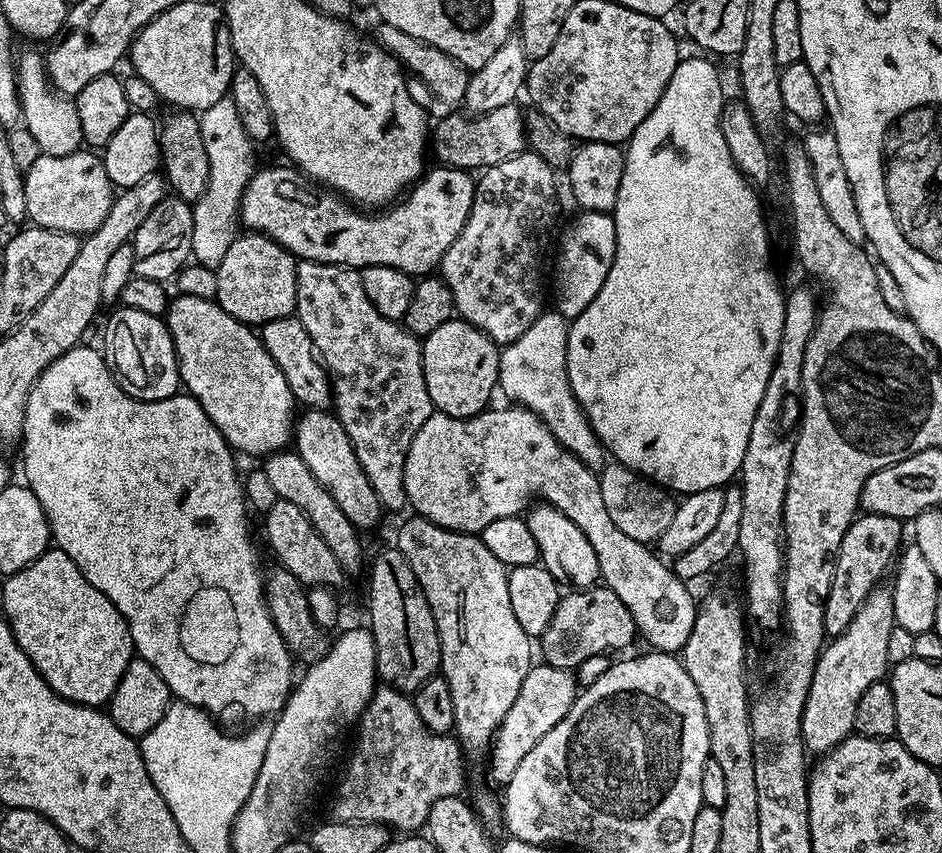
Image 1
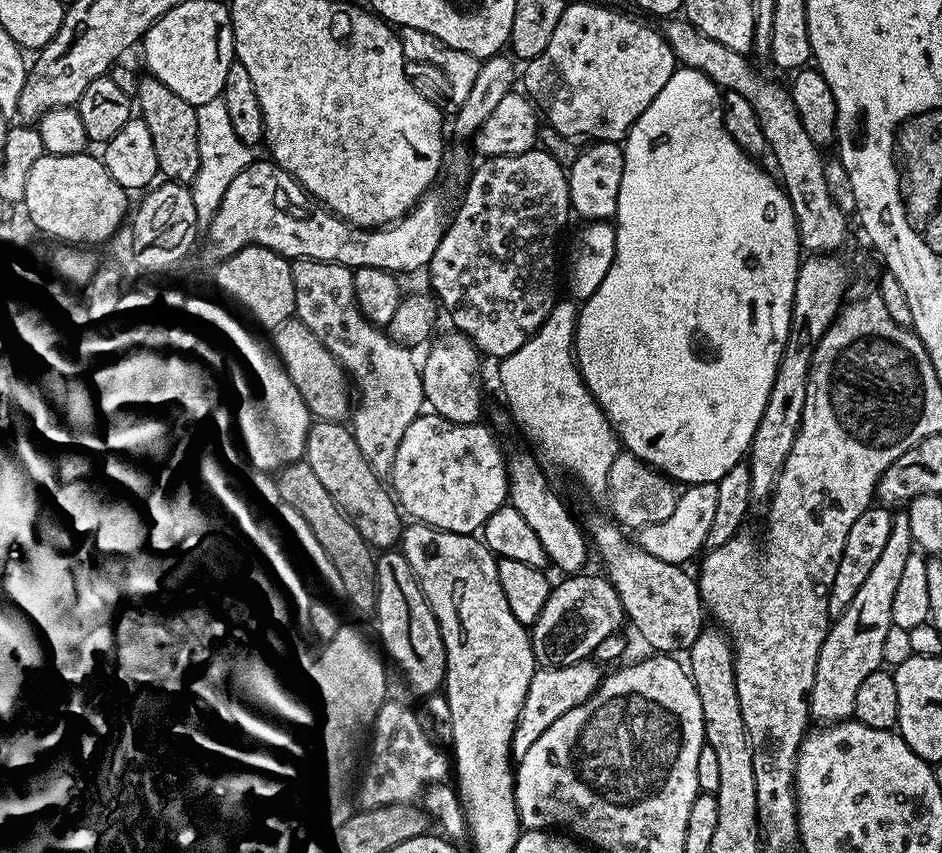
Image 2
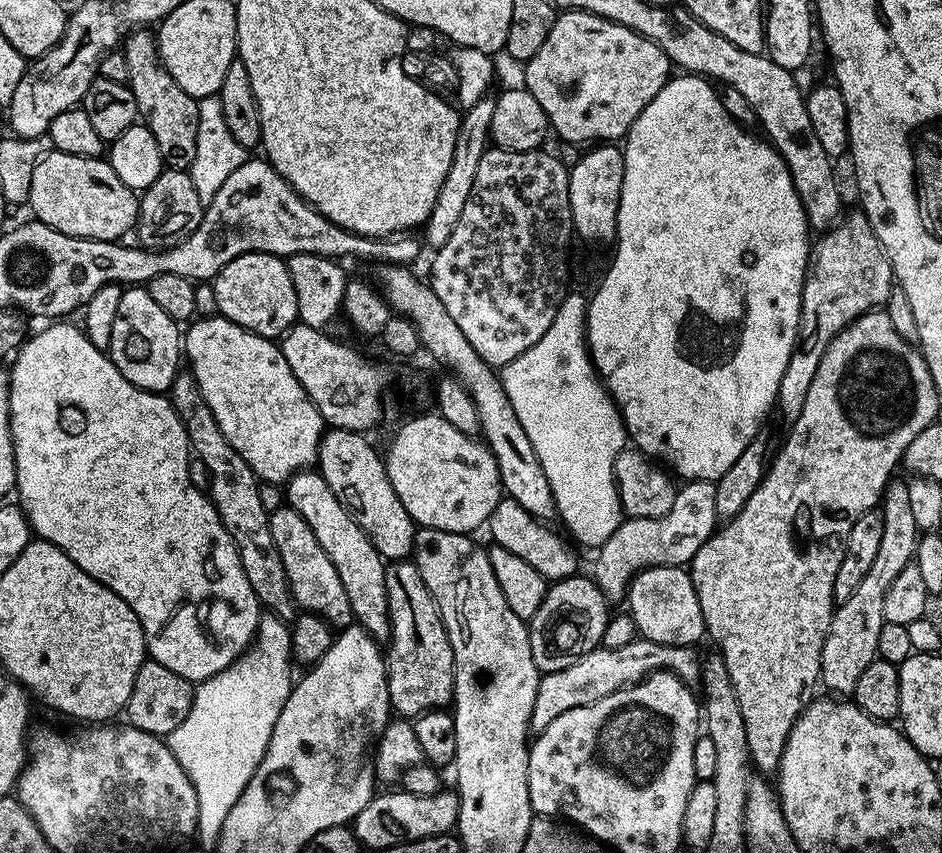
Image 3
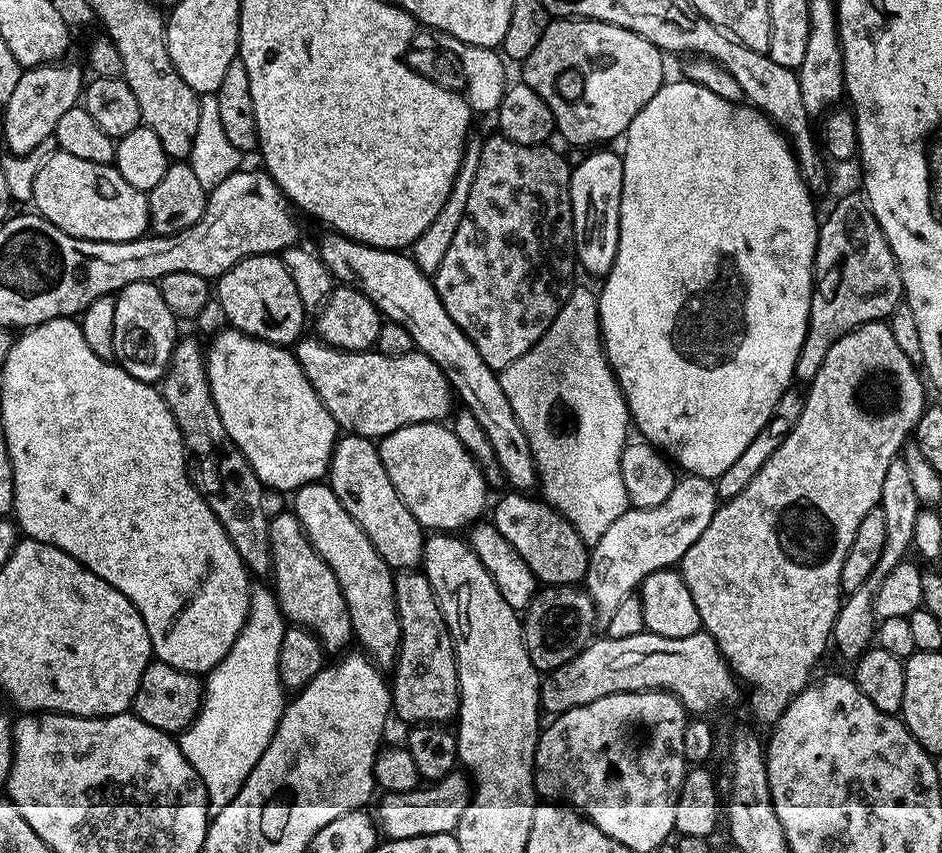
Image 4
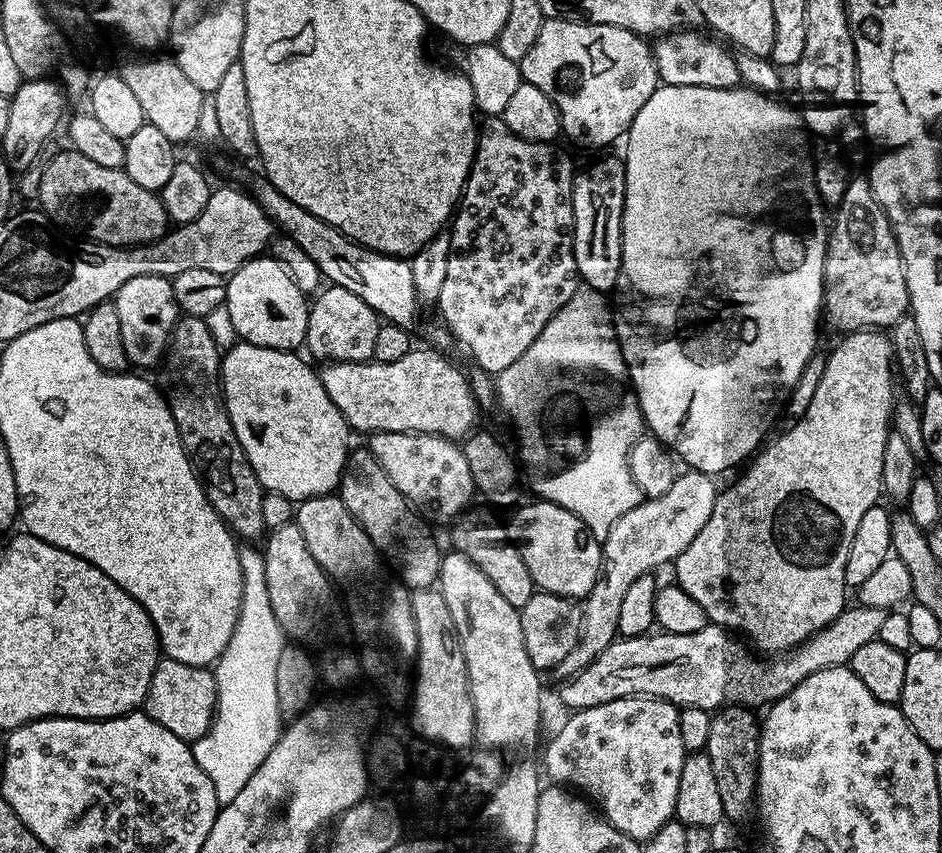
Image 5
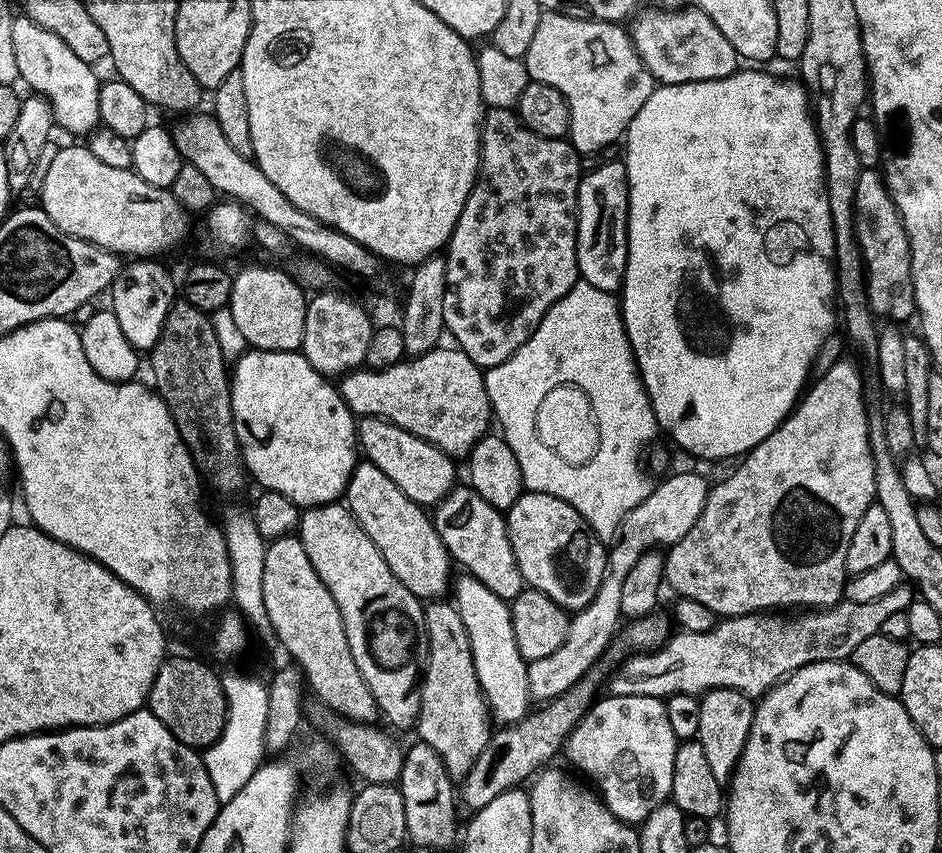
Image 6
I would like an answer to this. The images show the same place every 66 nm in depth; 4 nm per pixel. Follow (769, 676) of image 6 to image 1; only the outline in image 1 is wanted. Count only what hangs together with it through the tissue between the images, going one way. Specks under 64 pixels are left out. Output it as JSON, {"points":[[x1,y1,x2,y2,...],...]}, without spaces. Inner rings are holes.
{"points":[[543,662,533,663,532,669,526,674,526,682,522,682,522,690,518,690,518,698,514,698,514,706,510,706,490,745,492,776,497,780,497,785,507,784,514,770,518,770,522,758,526,758,536,743,546,738,546,734,550,734,550,730,554,730,554,726,566,718,577,695,577,677,569,669]]}

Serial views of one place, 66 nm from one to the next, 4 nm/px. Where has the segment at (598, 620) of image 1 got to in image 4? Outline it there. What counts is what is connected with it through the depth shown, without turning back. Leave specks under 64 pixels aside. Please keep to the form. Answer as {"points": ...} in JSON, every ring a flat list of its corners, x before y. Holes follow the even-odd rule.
{"points":[[544,586,537,591,532,604,523,613,522,623,524,645,530,654,530,662,534,662,541,673,547,674,570,662,588,647,594,636,592,628,597,627,596,608,583,587]]}

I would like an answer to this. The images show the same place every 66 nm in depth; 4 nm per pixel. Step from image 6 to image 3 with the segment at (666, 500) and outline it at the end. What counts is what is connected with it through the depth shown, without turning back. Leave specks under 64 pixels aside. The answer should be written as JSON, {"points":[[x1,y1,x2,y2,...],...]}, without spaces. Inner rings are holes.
{"points":[[689,480,677,491,674,506,670,506,670,510,668,513,662,514,662,518,638,518,637,520,628,518,621,522,618,530,614,530,614,534,610,534,610,538,606,538,606,542,595,553,596,561,592,564,590,575,609,602,623,601,628,585,632,583,632,577,640,569,657,568,663,564,673,566,691,565,694,554,698,554,702,542,706,542,717,527,715,483,710,480]]}

